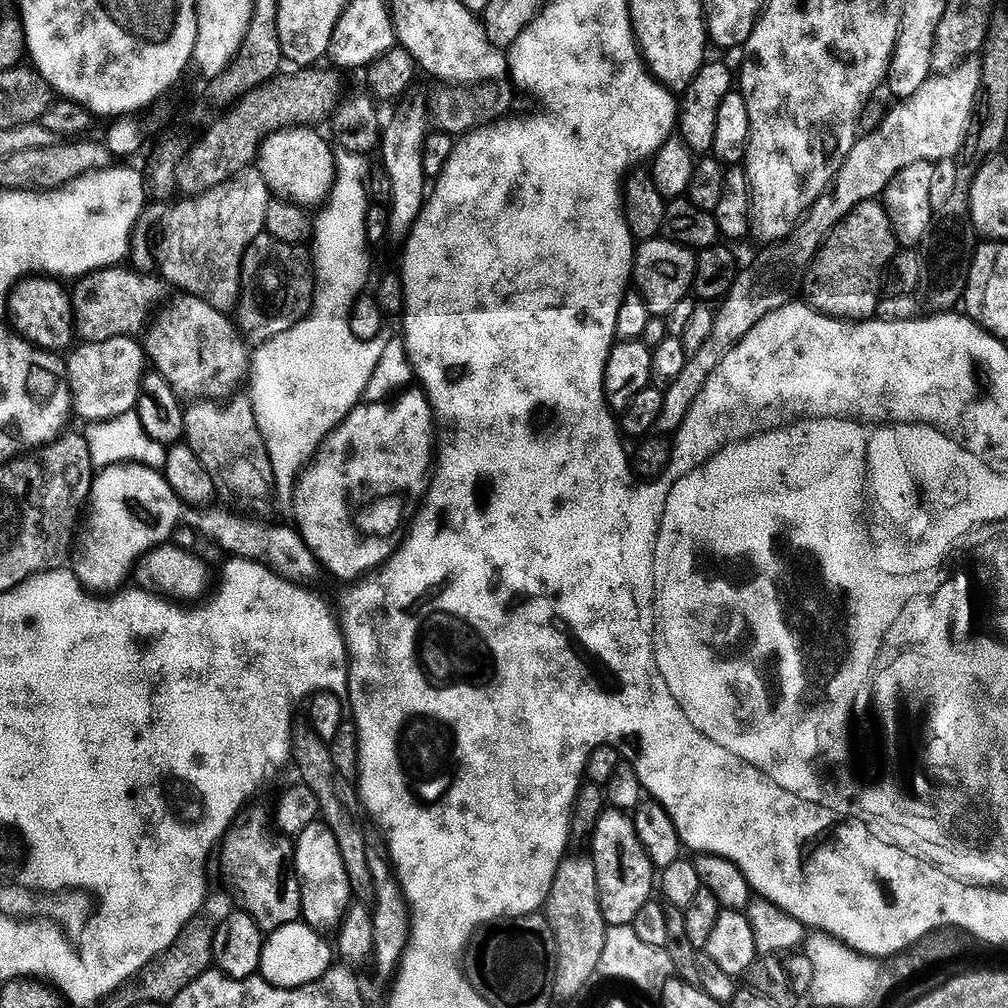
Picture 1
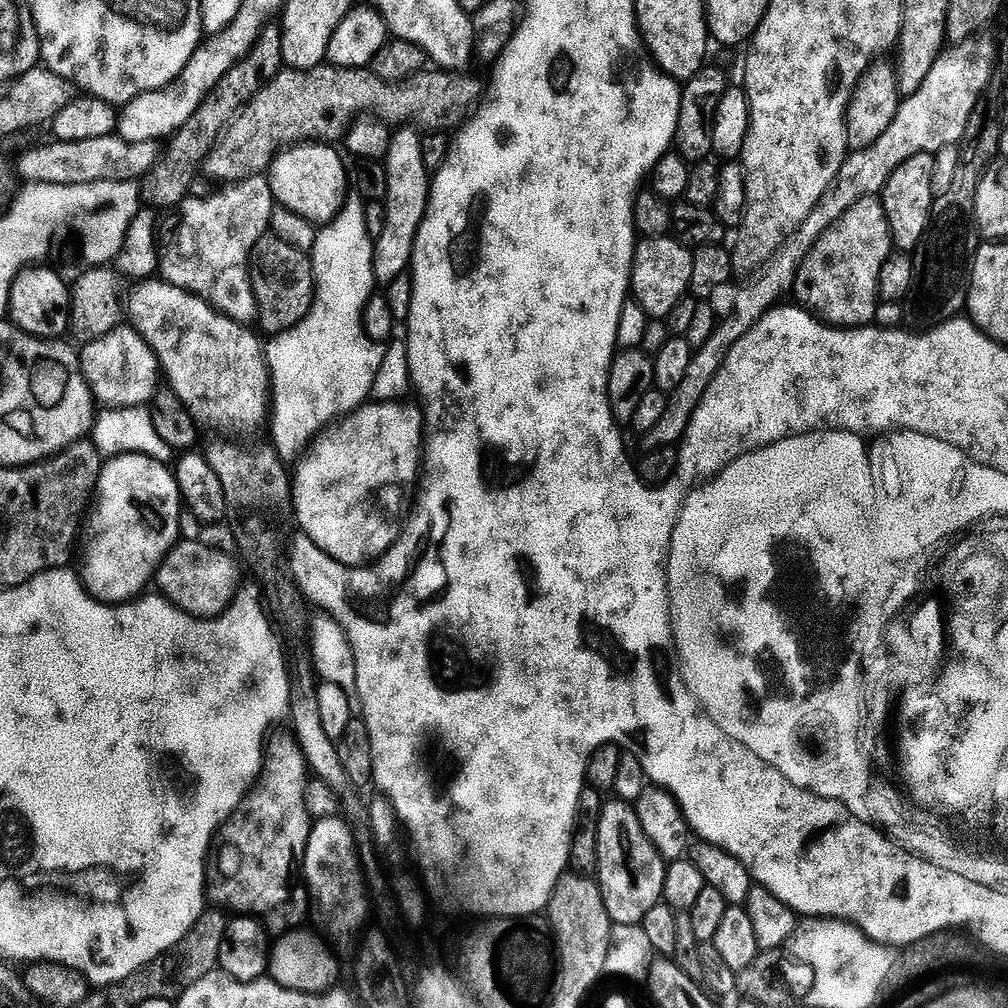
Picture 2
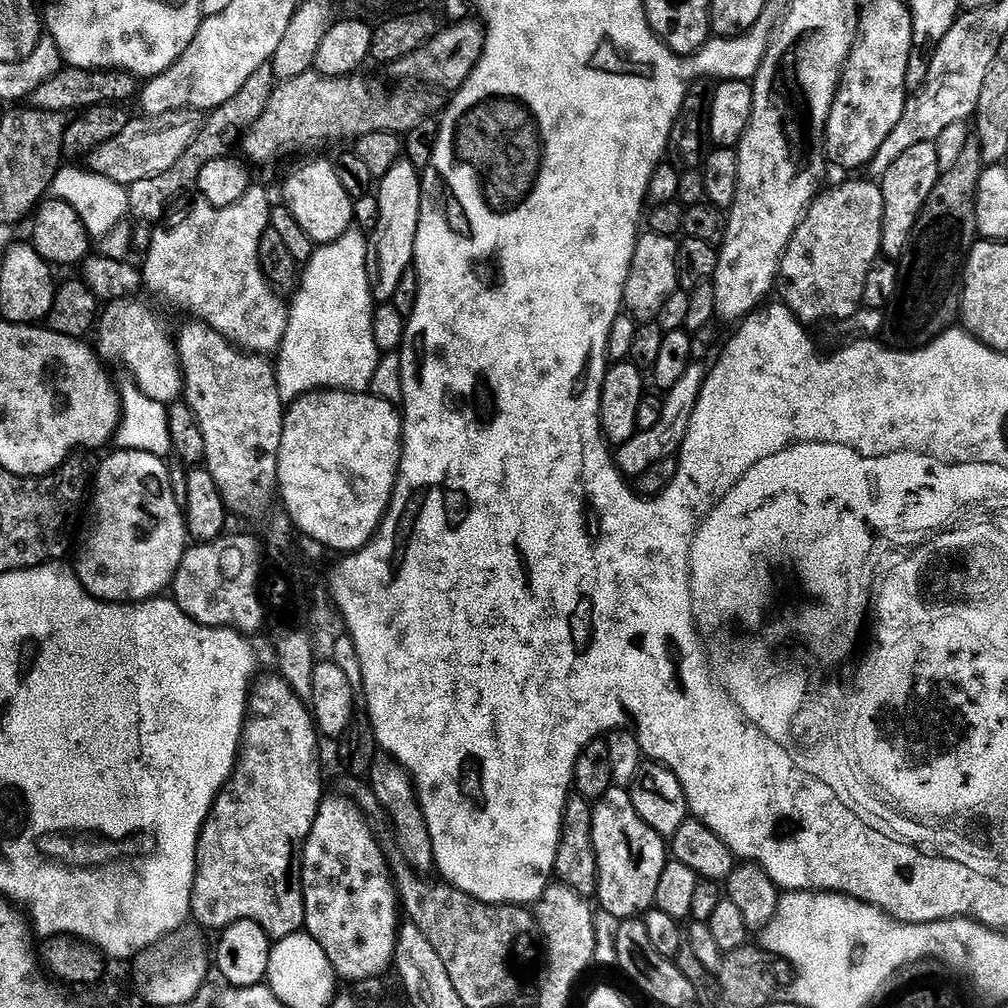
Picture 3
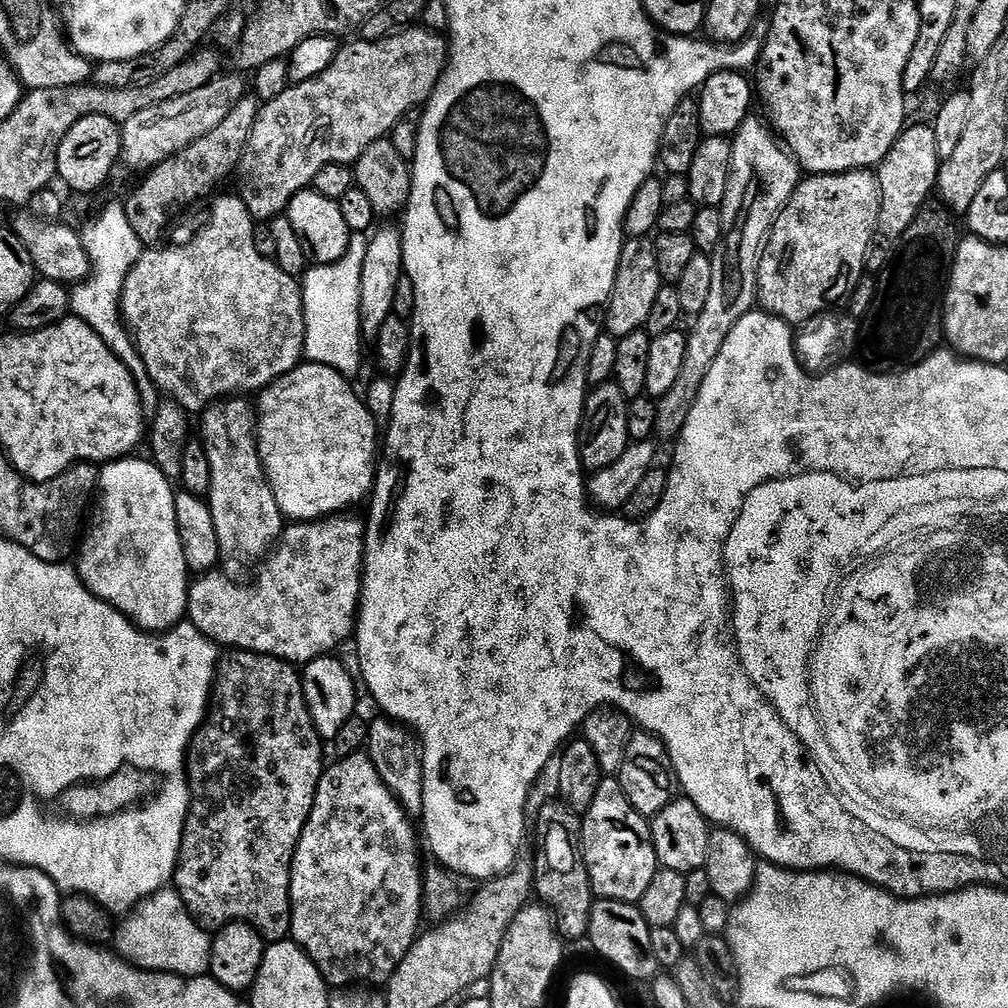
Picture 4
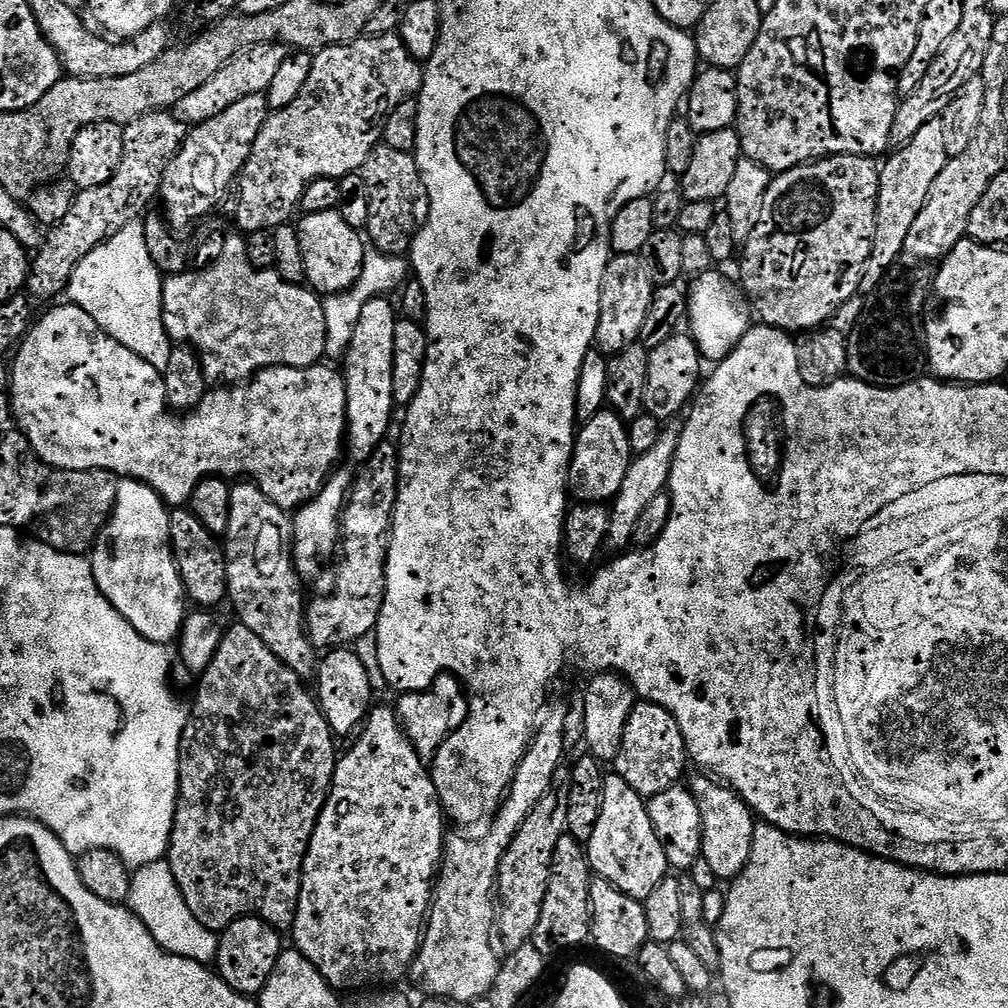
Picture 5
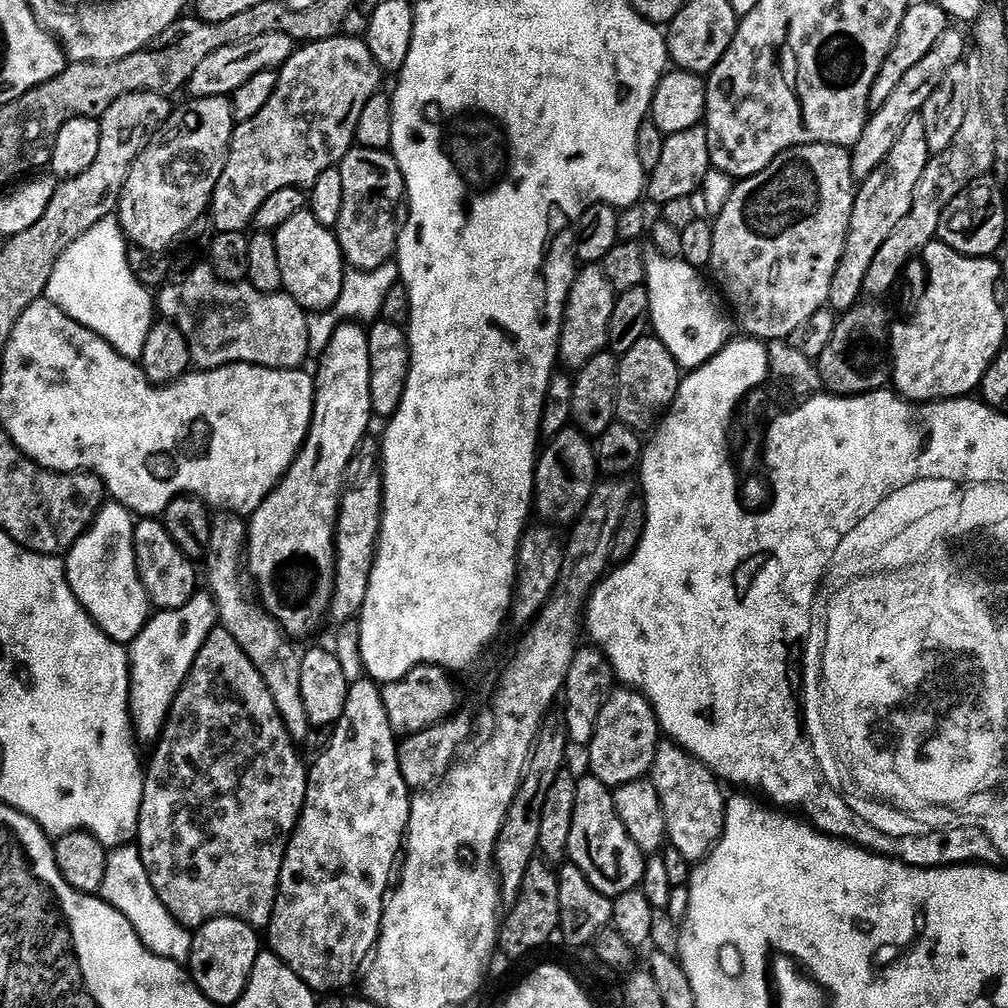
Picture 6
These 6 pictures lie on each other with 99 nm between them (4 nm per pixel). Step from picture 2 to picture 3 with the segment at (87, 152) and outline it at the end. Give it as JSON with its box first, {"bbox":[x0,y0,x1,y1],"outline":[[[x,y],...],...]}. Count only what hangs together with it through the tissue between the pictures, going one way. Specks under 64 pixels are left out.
{"bbox":[88,109,201,187],"outline":[[[191,109],[137,117],[129,119],[128,124],[114,138],[108,139],[88,158],[94,172],[124,187],[170,170],[196,140],[201,126],[199,113]]]}

